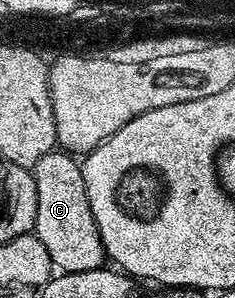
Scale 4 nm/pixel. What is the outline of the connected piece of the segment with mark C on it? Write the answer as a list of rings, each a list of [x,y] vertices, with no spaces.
[[[55,150],[44,154],[32,169],[36,182],[36,222],[33,235],[44,242],[51,265],[59,273],[96,270],[107,263],[108,257],[100,242],[92,206],[88,206],[88,190],[84,190],[82,165],[71,153]]]

